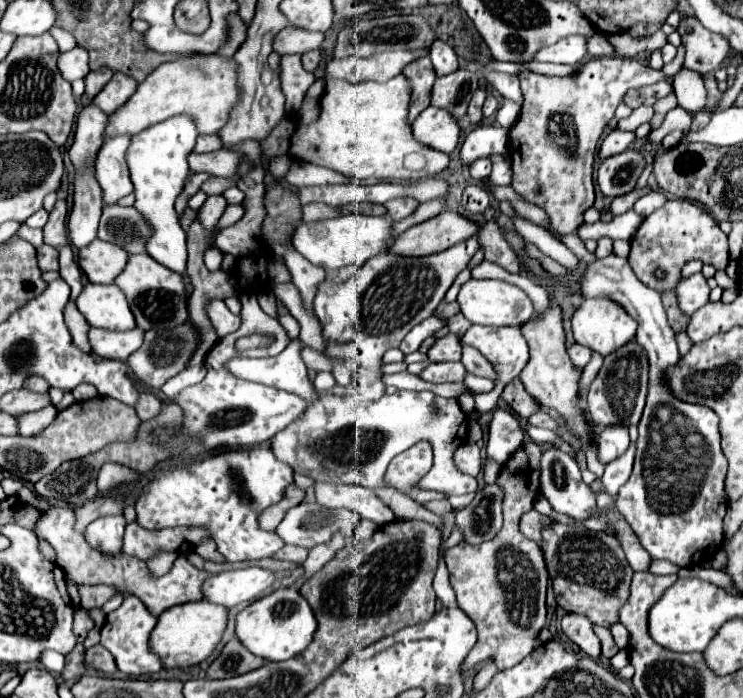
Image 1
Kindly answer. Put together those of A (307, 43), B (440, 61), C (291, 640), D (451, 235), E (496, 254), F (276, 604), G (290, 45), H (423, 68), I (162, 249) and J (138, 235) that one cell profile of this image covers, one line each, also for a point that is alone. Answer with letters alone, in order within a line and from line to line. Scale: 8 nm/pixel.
A G
B
C F
D
E
H
I
J

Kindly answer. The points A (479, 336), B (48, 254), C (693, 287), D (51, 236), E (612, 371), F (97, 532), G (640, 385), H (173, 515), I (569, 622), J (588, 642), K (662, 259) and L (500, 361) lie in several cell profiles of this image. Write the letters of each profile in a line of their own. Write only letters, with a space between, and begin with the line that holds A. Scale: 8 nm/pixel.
A L
B
C
D
E G
F
H
I J
K

